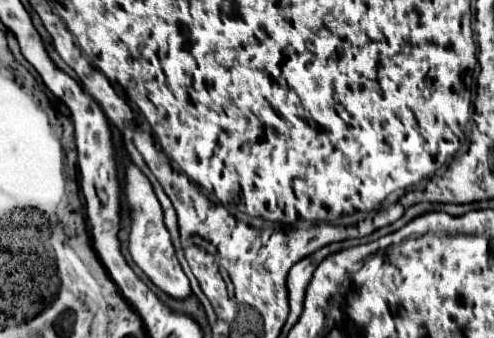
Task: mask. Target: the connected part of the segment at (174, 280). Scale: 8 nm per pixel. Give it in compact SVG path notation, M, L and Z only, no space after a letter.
M126 149L122 151L122 163L124 163L124 171L126 171L122 191L126 195L126 203L128 203L128 209L130 209L130 241L128 241L128 251L130 251L132 259L134 259L134 263L144 271L144 275L160 291L164 291L172 299L184 301L184 299L188 299L192 295L190 281L184 275L182 267L180 267L180 263L178 263L178 259L174 255L170 233L164 227L162 207L160 207L160 203L158 203L158 199L154 195L154 189L152 189L148 177L130 161L130 155L128 155Z

